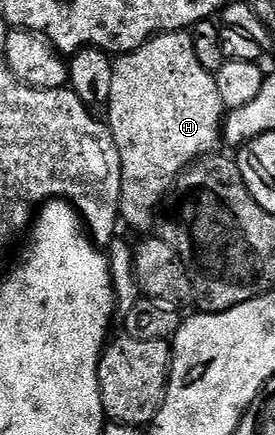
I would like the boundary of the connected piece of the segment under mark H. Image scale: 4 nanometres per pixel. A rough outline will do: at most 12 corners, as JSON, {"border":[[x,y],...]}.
{"border":[[187,32],[112,71],[120,217],[136,229],[226,120]]}

